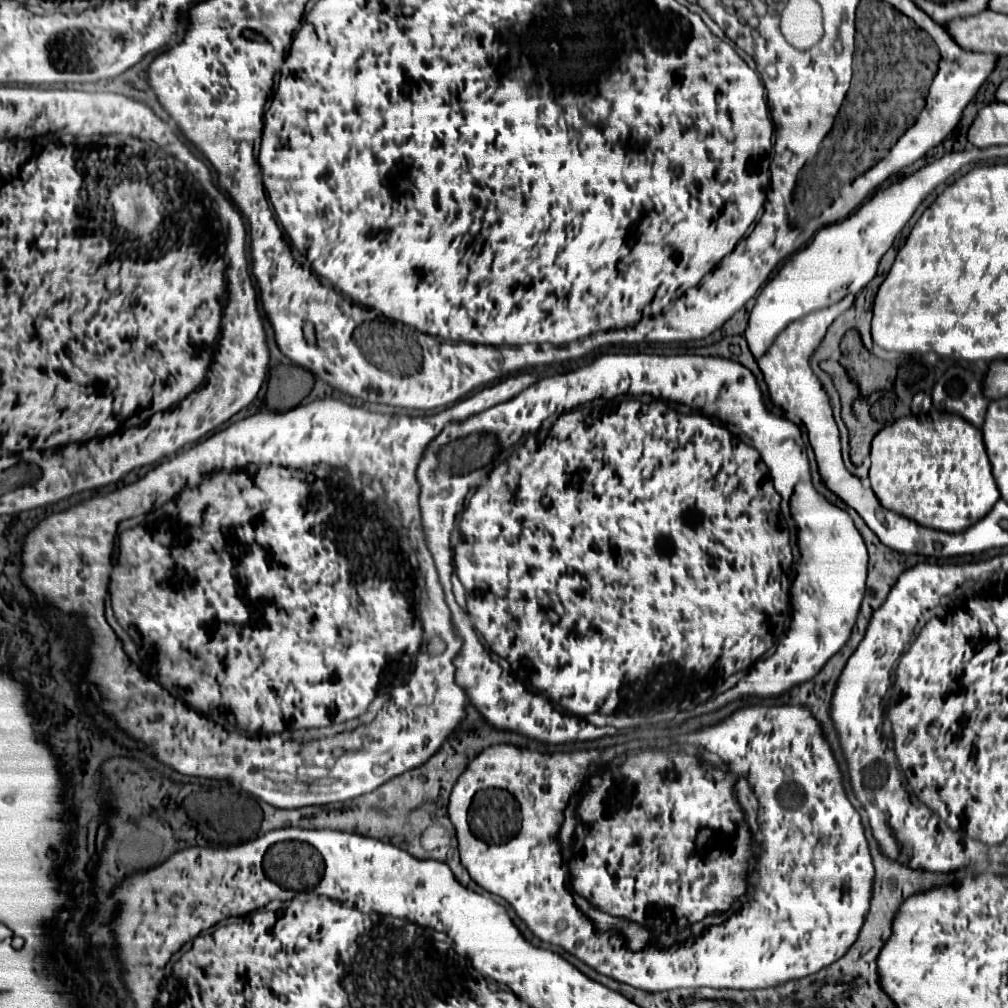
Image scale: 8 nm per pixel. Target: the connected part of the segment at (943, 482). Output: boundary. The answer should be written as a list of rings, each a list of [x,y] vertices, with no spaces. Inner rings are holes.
[[[935,408],[923,416],[899,418],[875,436],[869,480],[883,508],[943,532],[965,532],[1001,498],[981,430],[961,416]]]

